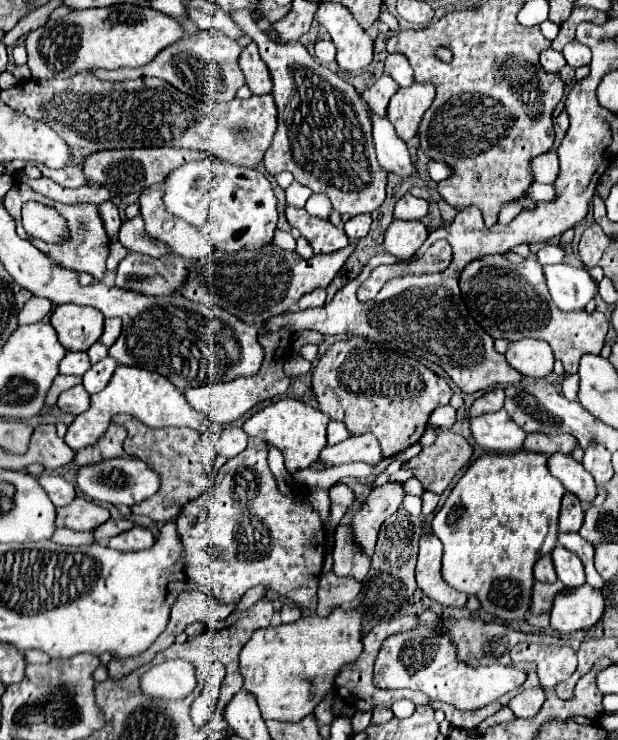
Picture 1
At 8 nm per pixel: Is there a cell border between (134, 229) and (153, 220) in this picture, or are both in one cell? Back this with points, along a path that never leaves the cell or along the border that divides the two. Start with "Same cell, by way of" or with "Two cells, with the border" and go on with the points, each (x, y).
Two cells, with the border (140, 214), (144, 220), (146, 233), (153, 240), (159, 241), (159, 244), (167, 245), (171, 252)

